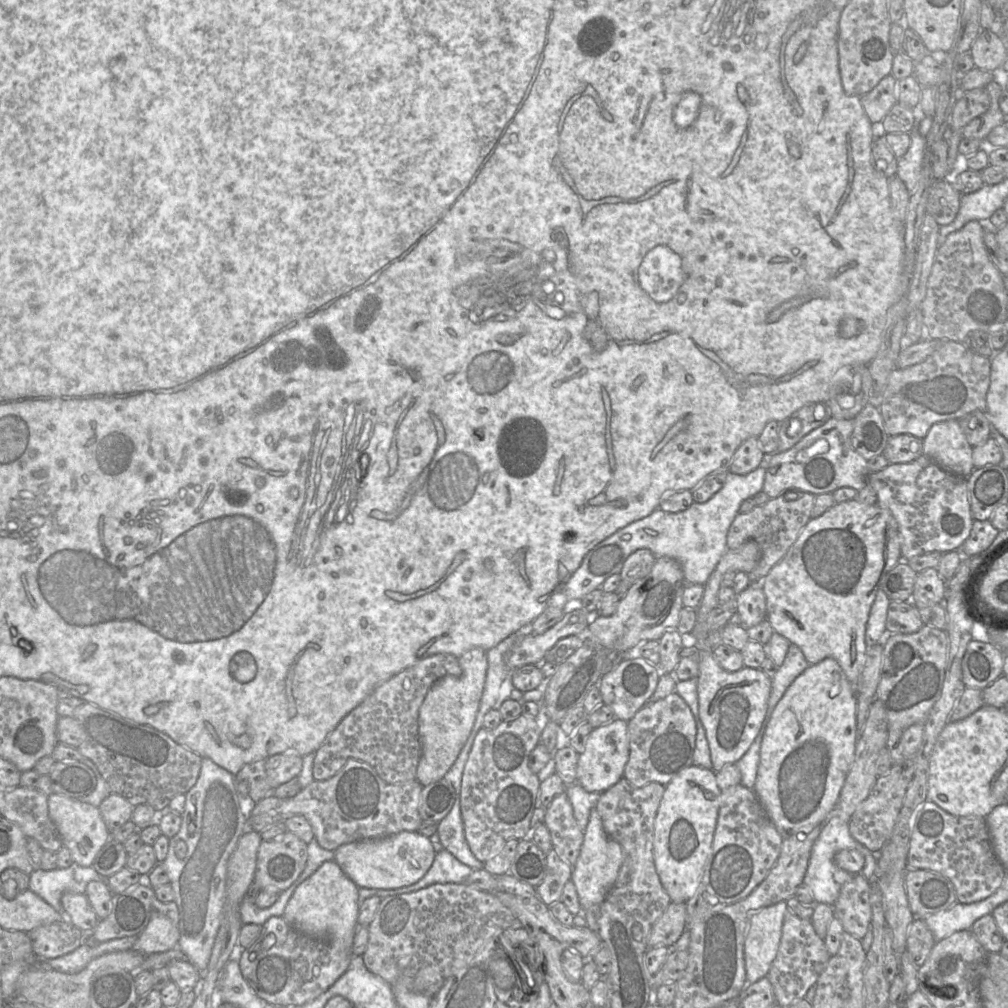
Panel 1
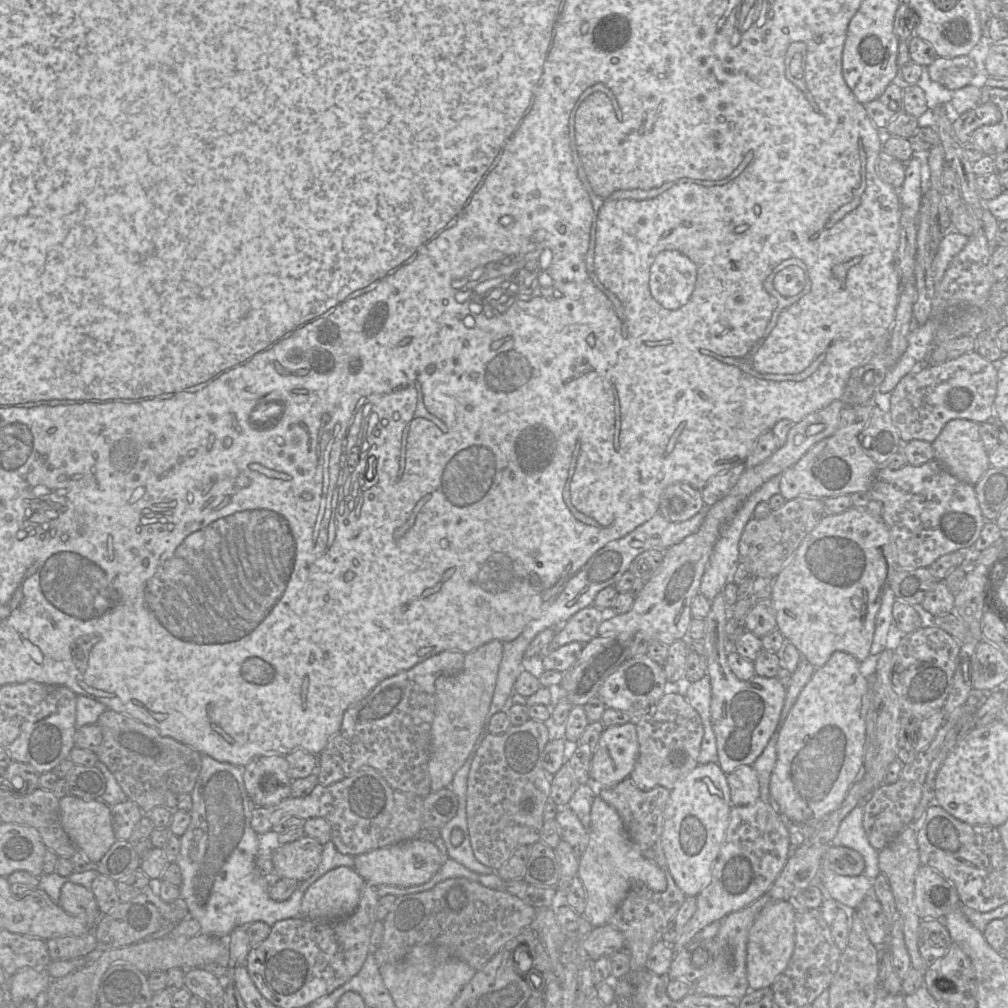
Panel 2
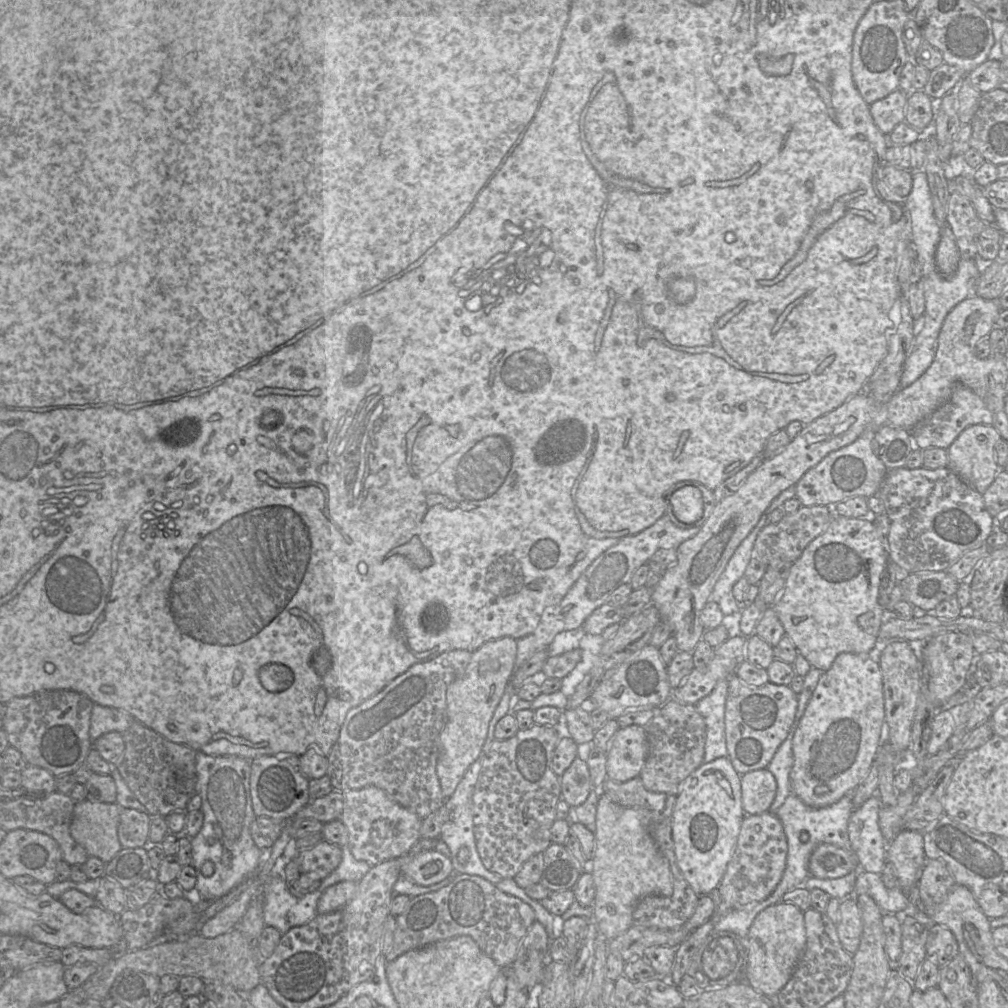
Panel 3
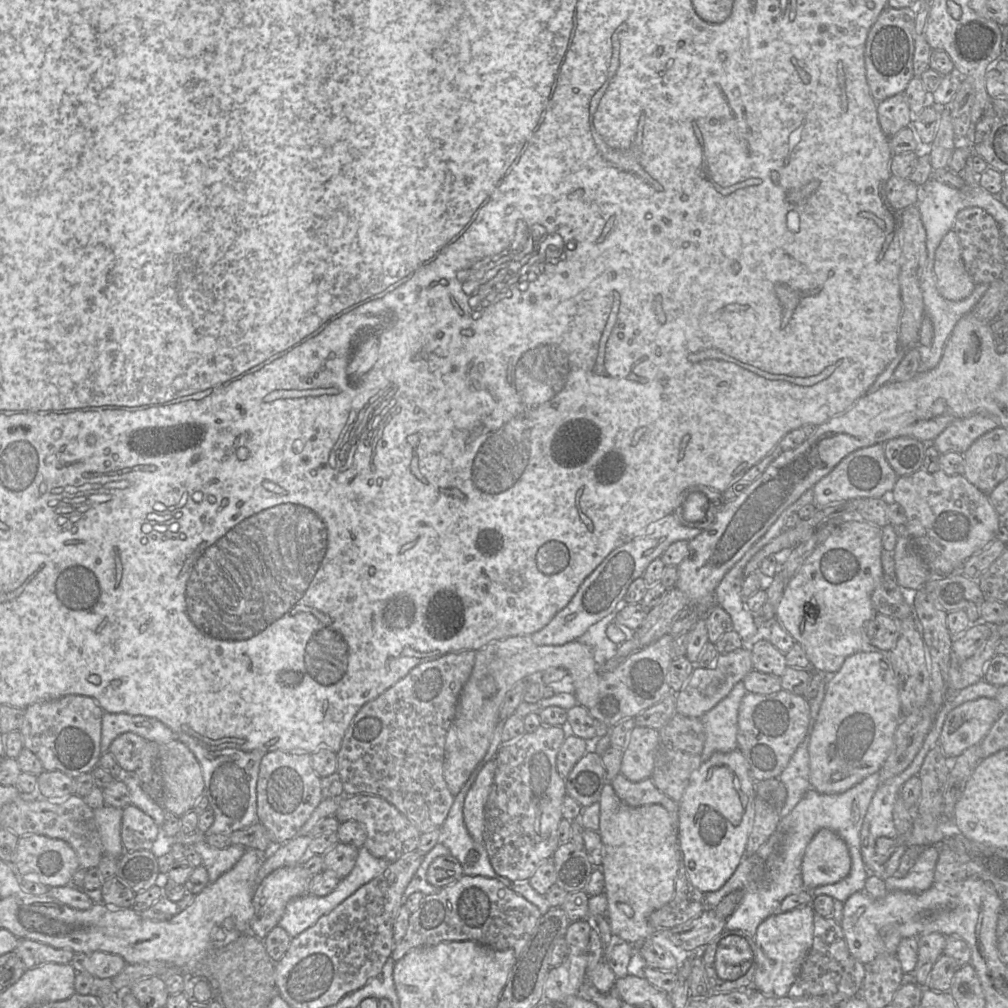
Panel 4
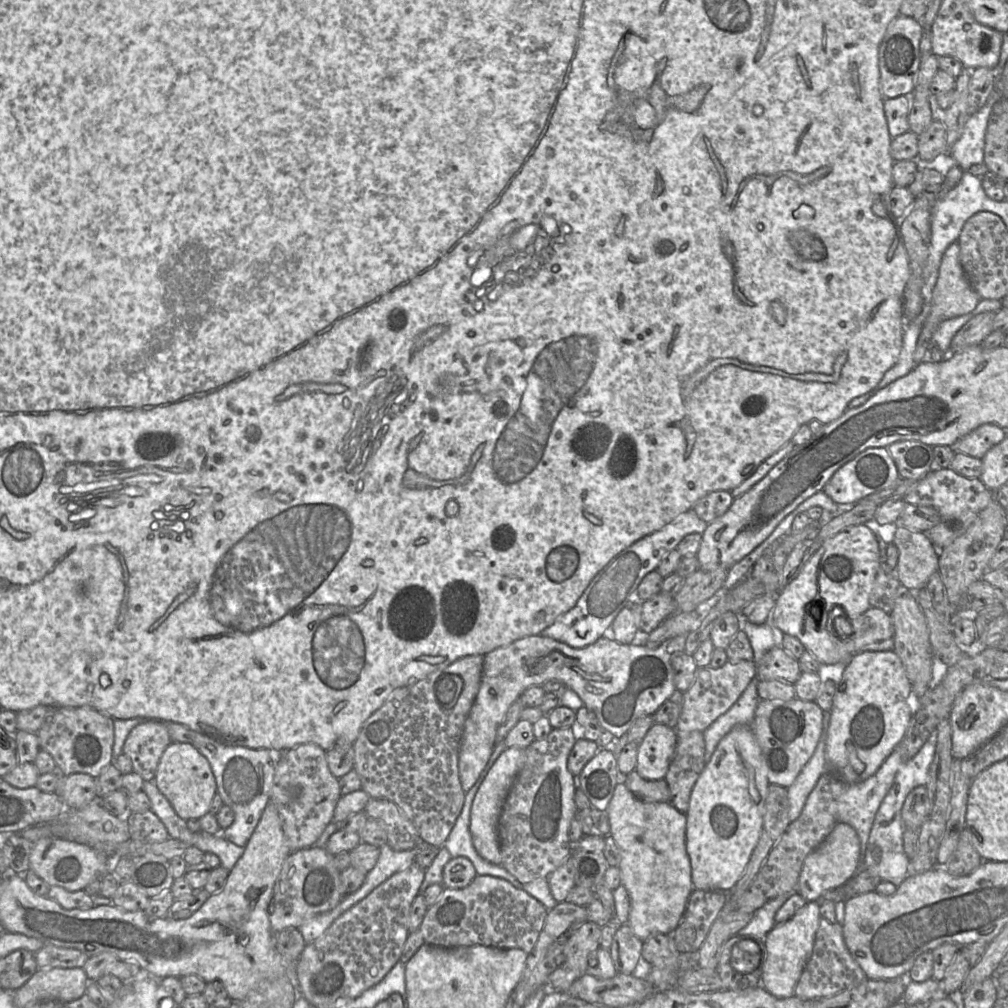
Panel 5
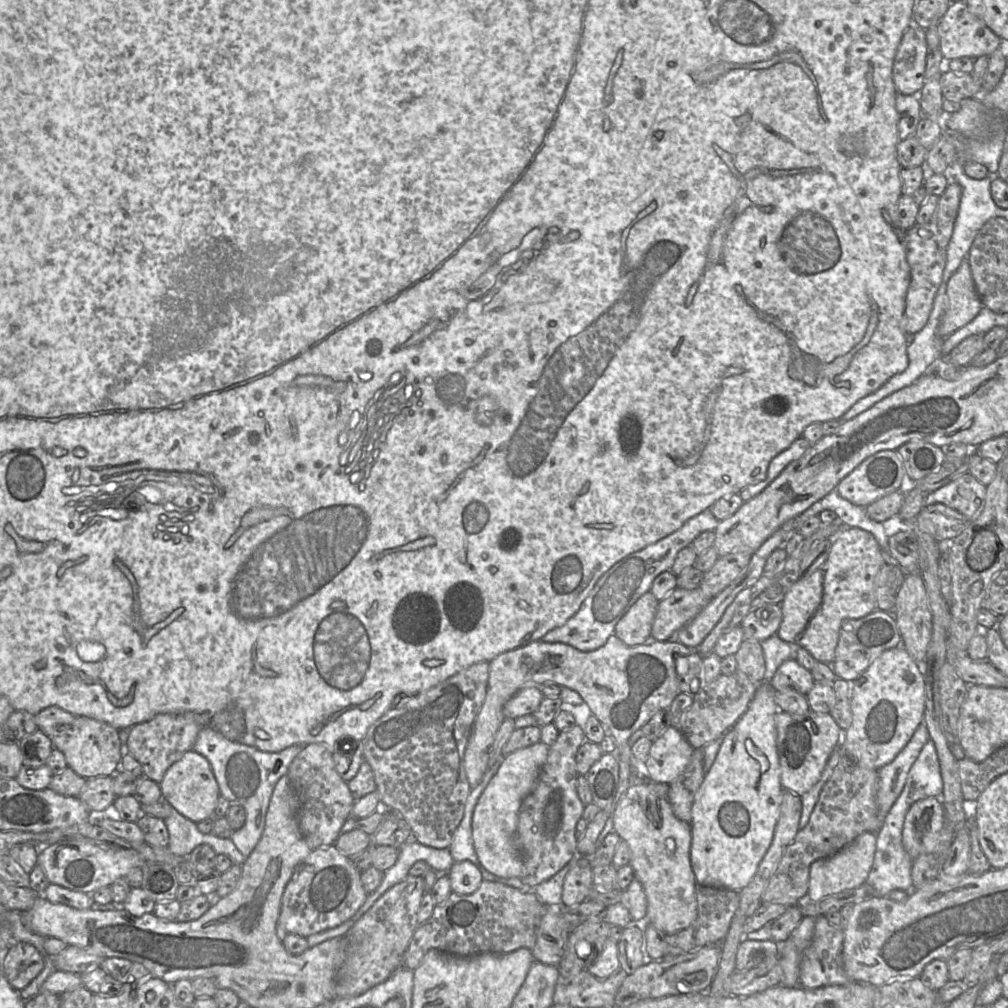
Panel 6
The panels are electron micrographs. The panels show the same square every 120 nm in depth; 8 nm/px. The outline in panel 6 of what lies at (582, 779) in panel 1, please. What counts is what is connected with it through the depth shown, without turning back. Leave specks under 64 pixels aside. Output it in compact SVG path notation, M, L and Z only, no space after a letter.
M666 726L660 737L653 741L648 759L645 762L647 778L653 782L672 783L689 764L694 748L687 741L681 730Z

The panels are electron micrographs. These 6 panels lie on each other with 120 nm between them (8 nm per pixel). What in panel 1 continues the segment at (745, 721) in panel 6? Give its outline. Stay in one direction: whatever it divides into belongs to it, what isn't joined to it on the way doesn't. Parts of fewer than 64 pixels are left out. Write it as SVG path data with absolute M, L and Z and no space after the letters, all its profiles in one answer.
M691 765L665 786L654 822L653 856L661 885L672 903L686 903L700 884L712 849L720 799L713 769Z

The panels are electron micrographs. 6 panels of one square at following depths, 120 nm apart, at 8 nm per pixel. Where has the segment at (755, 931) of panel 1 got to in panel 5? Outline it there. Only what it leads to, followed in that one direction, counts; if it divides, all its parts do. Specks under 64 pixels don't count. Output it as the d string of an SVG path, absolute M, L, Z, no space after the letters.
M819 901L806 902L791 919L775 924L764 943L767 958L762 970L762 987L777 998L794 996L797 982L812 955L815 937L821 919Z

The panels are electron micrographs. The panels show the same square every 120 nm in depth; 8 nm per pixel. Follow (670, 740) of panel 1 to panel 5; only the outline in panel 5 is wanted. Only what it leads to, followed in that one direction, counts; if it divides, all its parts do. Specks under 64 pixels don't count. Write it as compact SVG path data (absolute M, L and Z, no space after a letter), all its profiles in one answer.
M700 731L677 732L677 744L664 780L670 790L670 803L681 813L689 808L692 789L705 768L705 743Z

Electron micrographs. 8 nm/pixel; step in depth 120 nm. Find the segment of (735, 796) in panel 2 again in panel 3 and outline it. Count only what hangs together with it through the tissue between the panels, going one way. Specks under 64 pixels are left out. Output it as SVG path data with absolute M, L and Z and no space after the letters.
M767 769L741 775L742 807L746 815L770 811L777 792L777 783Z

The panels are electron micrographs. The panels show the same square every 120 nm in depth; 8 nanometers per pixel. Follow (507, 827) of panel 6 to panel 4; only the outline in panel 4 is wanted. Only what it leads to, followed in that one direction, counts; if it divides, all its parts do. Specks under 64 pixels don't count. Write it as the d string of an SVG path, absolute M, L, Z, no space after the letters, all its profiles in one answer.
M491 759L478 774L464 801L464 824L477 843L483 843L485 805L494 782L496 759Z

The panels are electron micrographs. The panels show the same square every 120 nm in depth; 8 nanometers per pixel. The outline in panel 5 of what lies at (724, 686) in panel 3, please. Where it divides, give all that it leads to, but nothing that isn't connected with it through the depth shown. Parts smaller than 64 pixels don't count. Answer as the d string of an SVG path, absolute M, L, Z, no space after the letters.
M758 679L747 686L737 702L718 717L702 733L705 743L705 764L709 763L718 743L737 726L751 726L760 697L757 691Z

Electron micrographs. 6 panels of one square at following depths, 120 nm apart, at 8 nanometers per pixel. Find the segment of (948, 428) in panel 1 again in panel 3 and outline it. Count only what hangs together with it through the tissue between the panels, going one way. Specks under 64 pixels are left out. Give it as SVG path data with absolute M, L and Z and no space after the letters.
M972 425L964 429L947 449L948 468L970 488L983 494L1000 470L995 456L995 444L1002 439L992 425Z

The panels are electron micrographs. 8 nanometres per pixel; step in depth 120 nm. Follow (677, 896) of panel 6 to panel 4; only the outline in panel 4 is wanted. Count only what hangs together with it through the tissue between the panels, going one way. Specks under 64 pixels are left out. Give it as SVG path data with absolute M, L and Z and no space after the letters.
M608 783L600 797L599 834L604 846L603 893L607 897L607 919L612 935L630 944L640 945L656 932L648 922L651 913L670 902L675 894L681 861L678 819L676 821L661 805L627 805Z

